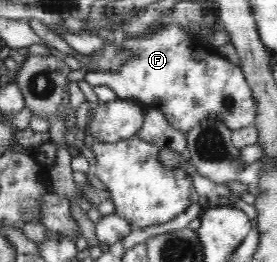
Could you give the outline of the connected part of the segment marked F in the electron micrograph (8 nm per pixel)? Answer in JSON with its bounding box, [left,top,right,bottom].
[84,24,257,135]

